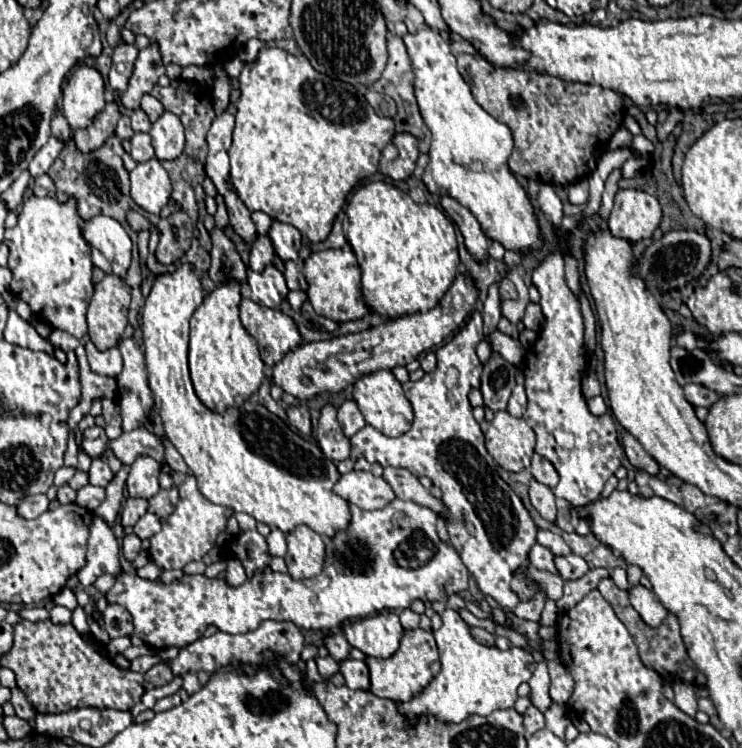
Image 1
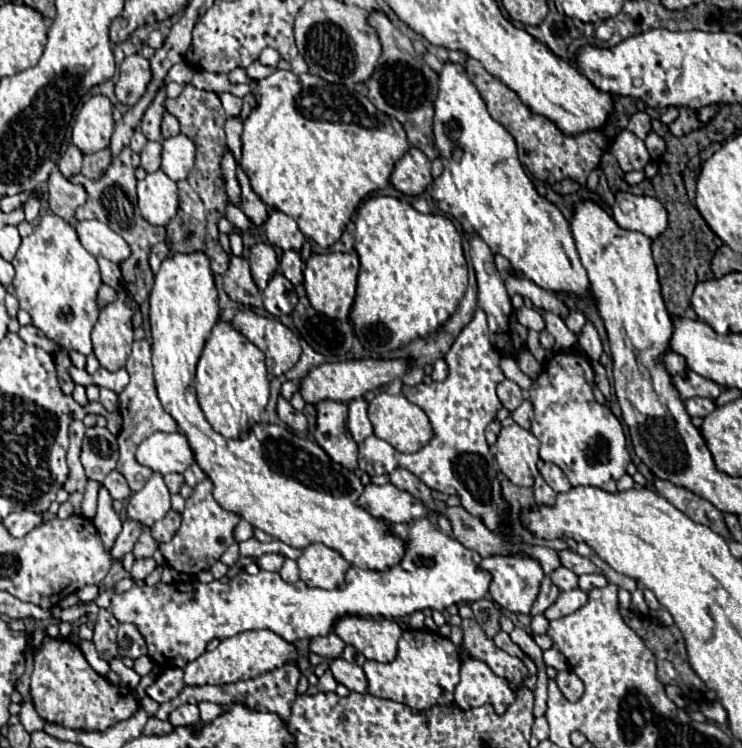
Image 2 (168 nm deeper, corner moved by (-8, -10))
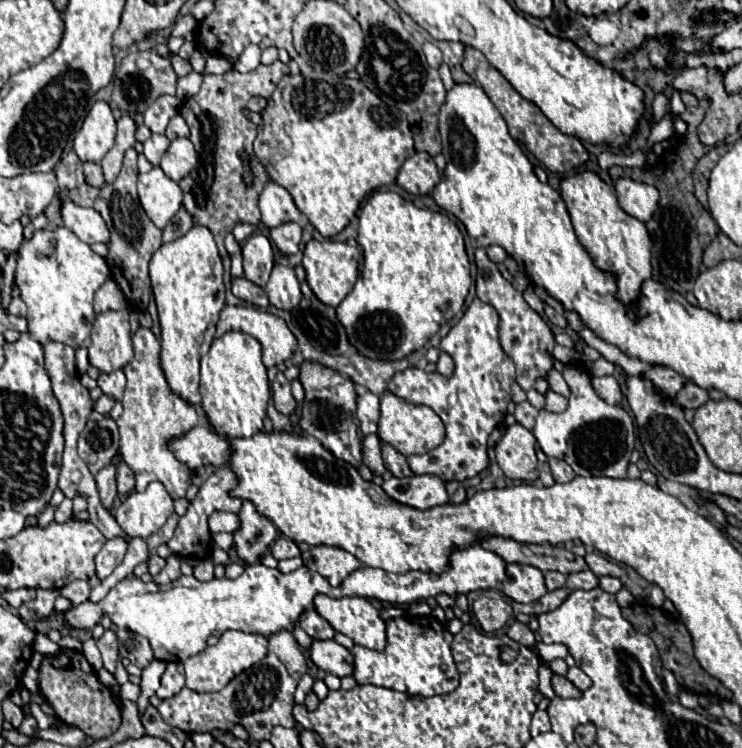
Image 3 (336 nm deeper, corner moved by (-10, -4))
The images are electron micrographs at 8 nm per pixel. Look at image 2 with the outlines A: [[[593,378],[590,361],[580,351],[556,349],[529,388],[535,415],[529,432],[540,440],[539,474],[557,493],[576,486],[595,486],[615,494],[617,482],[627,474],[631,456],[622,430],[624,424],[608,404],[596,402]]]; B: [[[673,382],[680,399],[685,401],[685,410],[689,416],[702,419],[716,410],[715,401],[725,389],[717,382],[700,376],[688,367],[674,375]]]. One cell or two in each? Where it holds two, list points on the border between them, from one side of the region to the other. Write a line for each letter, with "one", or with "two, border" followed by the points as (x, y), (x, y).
A: two, border (541, 462), (553, 463), (565, 475), (572, 487)
B: two, border (684, 400), (694, 396), (709, 397), (715, 400)

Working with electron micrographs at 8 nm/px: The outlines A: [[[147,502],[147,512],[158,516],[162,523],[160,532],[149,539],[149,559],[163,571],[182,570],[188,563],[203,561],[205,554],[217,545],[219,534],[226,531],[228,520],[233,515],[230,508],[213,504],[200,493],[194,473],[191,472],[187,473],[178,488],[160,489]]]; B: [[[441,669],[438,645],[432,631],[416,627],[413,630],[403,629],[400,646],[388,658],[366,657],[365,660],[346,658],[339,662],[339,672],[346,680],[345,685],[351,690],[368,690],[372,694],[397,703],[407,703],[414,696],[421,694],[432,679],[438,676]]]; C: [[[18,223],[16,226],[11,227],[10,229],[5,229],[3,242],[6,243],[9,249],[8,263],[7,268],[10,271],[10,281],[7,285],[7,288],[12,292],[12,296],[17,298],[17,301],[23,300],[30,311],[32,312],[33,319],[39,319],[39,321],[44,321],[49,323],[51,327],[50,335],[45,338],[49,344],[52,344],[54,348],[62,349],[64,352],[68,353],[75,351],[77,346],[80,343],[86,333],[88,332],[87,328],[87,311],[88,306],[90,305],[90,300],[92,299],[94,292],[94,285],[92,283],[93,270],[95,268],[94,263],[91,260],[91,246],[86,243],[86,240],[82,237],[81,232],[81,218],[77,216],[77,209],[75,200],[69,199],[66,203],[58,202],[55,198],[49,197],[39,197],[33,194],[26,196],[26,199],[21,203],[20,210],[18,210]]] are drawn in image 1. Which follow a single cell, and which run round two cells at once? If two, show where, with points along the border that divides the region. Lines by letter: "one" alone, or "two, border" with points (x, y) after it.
A: two, border (177, 488), (178, 497), (175, 500), (174, 507), (162, 523)
B: two, border (365, 660), (368, 674), (370, 688)
C: two, border (51, 329), (66, 331), (79, 341)

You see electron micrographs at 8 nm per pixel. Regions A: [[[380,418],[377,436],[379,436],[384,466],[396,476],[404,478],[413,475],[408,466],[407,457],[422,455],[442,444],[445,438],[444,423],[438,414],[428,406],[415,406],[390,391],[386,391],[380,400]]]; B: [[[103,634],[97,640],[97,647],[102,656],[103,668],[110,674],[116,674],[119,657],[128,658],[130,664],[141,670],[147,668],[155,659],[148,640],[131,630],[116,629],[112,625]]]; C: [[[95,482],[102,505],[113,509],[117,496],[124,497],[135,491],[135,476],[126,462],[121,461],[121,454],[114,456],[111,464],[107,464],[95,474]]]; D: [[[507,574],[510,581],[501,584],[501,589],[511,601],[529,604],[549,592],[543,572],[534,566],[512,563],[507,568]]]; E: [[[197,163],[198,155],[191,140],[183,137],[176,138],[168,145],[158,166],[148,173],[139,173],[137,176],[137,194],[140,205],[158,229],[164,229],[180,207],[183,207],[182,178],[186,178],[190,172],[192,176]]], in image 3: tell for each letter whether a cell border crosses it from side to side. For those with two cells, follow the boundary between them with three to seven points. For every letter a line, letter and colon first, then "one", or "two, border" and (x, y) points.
A: two, border (380, 440), (387, 441), (406, 457)
B: two, border (117, 629), (116, 639), (119, 656)
C: two, border (121, 461), (116, 467), (116, 493), (118, 495)
D: one
E: two, border (159, 165), (171, 179), (181, 184)

